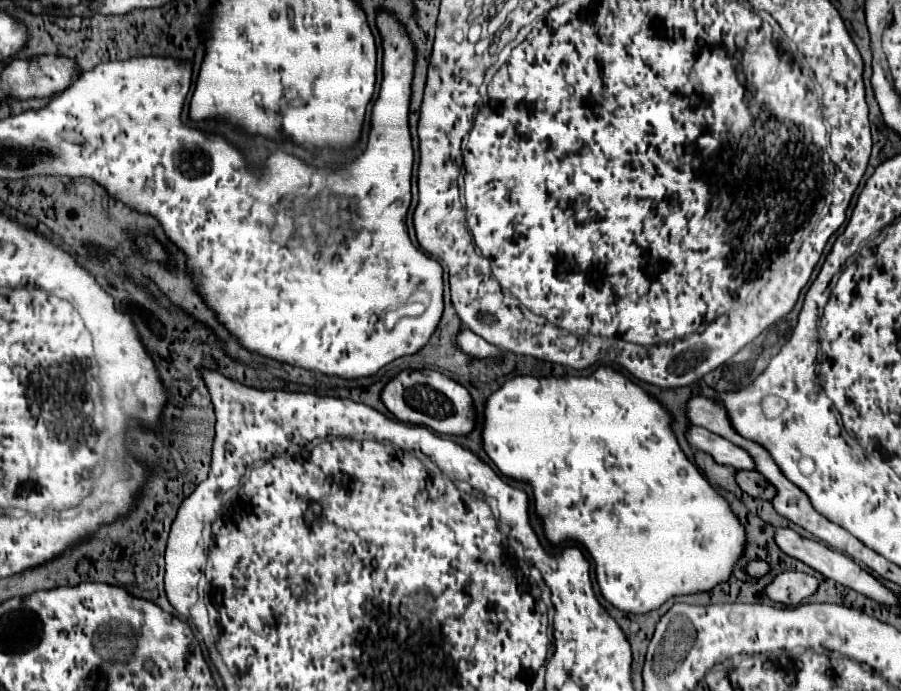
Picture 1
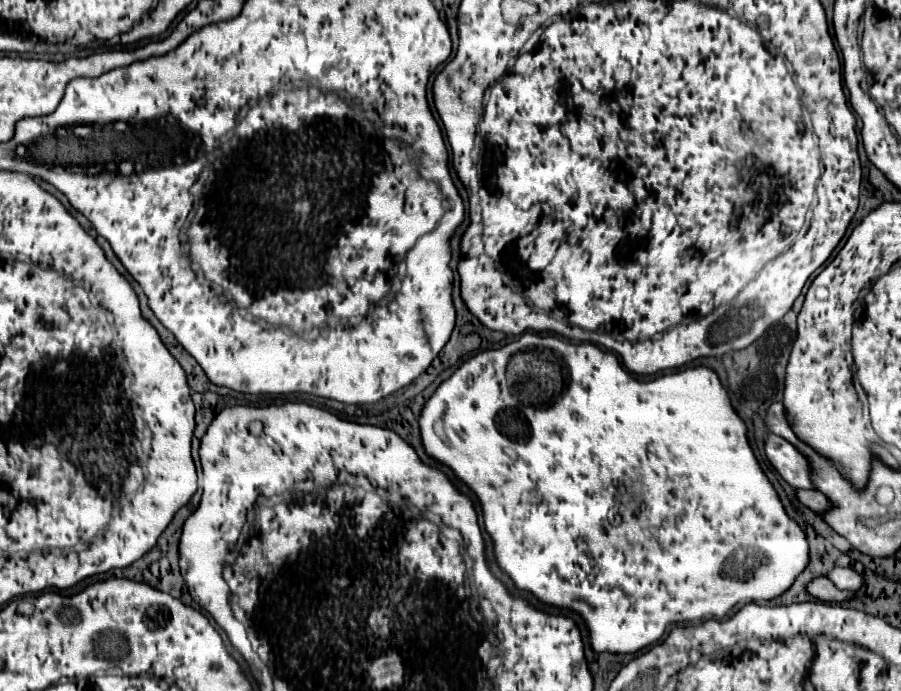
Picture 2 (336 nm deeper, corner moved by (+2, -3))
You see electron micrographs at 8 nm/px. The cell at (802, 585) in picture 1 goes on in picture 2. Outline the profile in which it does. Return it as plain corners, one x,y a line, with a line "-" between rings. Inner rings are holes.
834,568
828,578
834,580
834,584
840,588
840,590
852,590
856,592
858,588
864,586
864,576
852,568

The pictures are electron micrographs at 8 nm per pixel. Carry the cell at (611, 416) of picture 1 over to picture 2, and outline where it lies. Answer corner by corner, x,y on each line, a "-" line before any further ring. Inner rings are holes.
526,332
518,340
498,350
486,350
464,360
454,374
444,380
424,402
418,424
424,452
438,464
448,466
454,476
476,494
484,516
484,528
494,544
496,564
512,580
514,588
530,592
542,604
578,612
588,628
590,646
598,654
634,654
658,642
670,624
720,620
736,604
750,600
774,600
790,590
790,586
808,566
806,532
786,514
776,488
754,456
744,420
734,410
730,394
722,386
718,374
708,366
692,366
682,372
664,374
646,382
626,372
616,354
606,352
596,344
576,344
558,336

